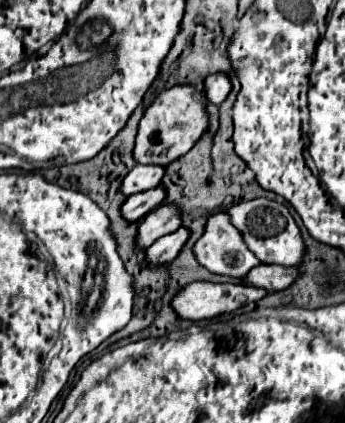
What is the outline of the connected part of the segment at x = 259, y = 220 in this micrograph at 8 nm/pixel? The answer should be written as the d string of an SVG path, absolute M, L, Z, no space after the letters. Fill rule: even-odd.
M254 198L248 202L240 202L228 208L232 224L242 232L248 248L264 262L264 264L282 264L282 266L298 266L302 262L302 234L296 226L290 210L268 198Z

